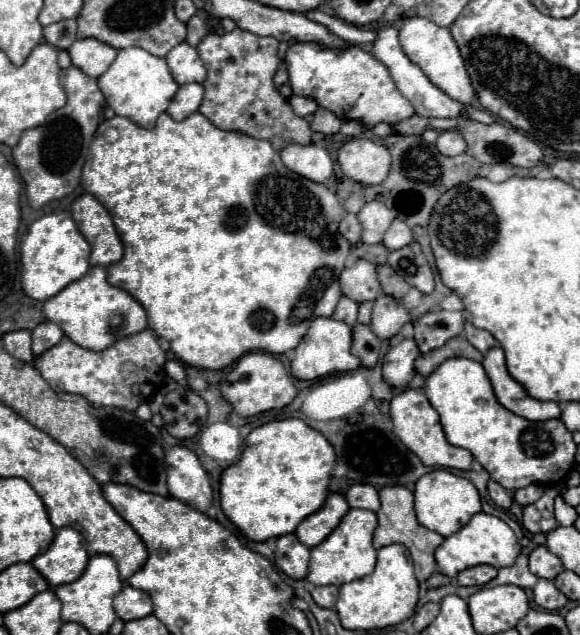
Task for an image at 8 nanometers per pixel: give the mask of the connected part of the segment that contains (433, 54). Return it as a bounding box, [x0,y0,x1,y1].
[399,16,475,106]

